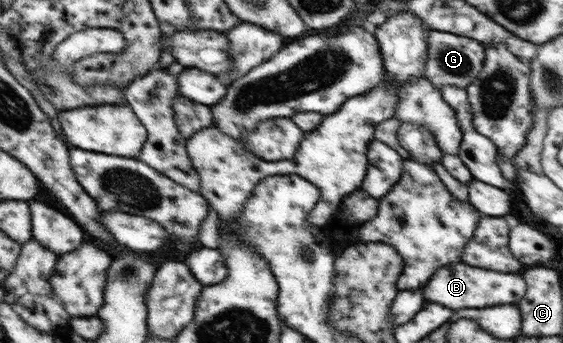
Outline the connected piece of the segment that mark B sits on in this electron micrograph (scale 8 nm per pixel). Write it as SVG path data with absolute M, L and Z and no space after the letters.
M461 261L439 268L422 290L426 302L435 302L449 309L487 308L521 302L525 296L525 280L521 273L489 272L485 268L469 267Z

